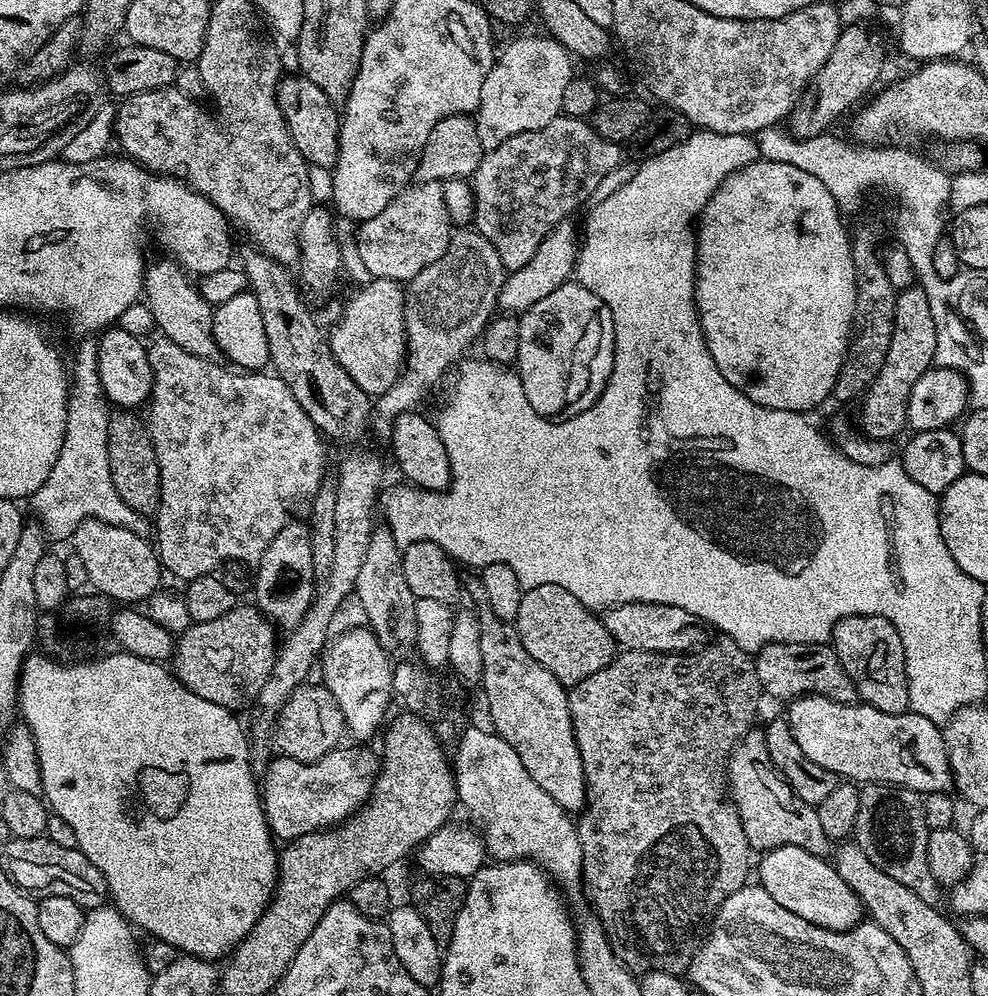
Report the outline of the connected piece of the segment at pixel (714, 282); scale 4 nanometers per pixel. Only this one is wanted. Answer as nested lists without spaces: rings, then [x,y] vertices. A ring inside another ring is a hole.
[[[763,158],[727,176],[700,214],[696,230],[696,313],[700,316],[706,346],[710,346],[710,354],[714,354],[718,370],[722,370],[722,378],[726,378],[730,386],[746,394],[746,398],[750,398],[750,402],[758,406],[808,414],[811,413],[811,408],[818,407],[824,399],[832,396],[832,387],[840,373],[844,356],[848,353],[856,315],[856,271],[852,240],[844,229],[843,219],[845,217],[829,190],[813,175],[785,162]]]

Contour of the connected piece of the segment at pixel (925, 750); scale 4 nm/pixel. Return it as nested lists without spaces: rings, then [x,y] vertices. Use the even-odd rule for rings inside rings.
[[[798,696],[787,705],[787,708],[788,713],[786,713],[786,719],[790,730],[794,734],[794,738],[798,742],[798,746],[802,746],[802,754],[806,754],[806,758],[810,758],[810,762],[818,762],[818,766],[826,766],[826,770],[830,770],[835,776],[839,776],[845,781],[859,782],[861,785],[897,784],[900,788],[909,788],[921,794],[948,792],[953,787],[952,767],[950,766],[948,747],[944,741],[944,734],[941,725],[930,722],[930,718],[922,718],[911,710],[903,712],[902,714],[886,714],[882,710],[872,708],[863,702],[843,704],[842,702],[834,702],[830,698],[822,698],[821,696]]]

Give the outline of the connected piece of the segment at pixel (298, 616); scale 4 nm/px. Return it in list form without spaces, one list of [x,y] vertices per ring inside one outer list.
[[[289,522],[274,536],[274,542],[266,546],[255,568],[255,607],[259,608],[276,625],[277,629],[291,630],[298,627],[303,616],[311,608],[318,585],[316,567],[312,557],[311,527],[307,523]]]

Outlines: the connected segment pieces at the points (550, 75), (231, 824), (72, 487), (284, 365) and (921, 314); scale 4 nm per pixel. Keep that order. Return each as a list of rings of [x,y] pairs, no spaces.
[[[547,34],[539,35],[512,40],[499,49],[490,77],[493,145],[514,138],[514,134],[538,130],[561,115],[563,94],[574,77],[574,60],[557,40]]]
[[[115,650],[109,656],[104,656],[101,660],[97,658],[89,659],[87,662],[57,662],[53,657],[47,654],[32,654],[24,661],[24,671],[20,673],[20,691],[18,693],[18,712],[21,712],[23,723],[28,726],[33,734],[33,740],[36,743],[37,761],[40,764],[42,774],[42,793],[43,799],[46,801],[49,809],[55,815],[62,818],[62,822],[66,822],[74,829],[74,838],[76,839],[76,847],[82,854],[86,854],[86,858],[90,858],[90,862],[94,862],[94,866],[98,866],[98,870],[102,870],[102,874],[108,883],[108,894],[111,903],[123,915],[124,919],[131,922],[141,933],[149,932],[147,935],[154,940],[161,940],[169,943],[170,946],[176,948],[177,953],[186,956],[197,956],[199,960],[219,961],[221,958],[227,957],[229,953],[235,949],[241,940],[246,938],[246,934],[250,934],[250,930],[258,922],[258,918],[264,916],[264,911],[268,909],[268,904],[272,901],[272,893],[276,890],[276,873],[278,871],[278,848],[274,843],[272,829],[268,827],[268,817],[264,815],[264,805],[262,803],[262,792],[258,787],[258,780],[252,777],[252,760],[248,757],[248,740],[244,737],[244,728],[235,720],[233,713],[229,709],[222,706],[214,706],[214,702],[206,702],[206,698],[198,698],[198,694],[194,694],[186,687],[176,675],[174,675],[163,663],[155,660],[143,660],[134,654],[123,650]]]
[[[84,338],[76,348],[76,361],[70,364],[70,384],[71,388],[68,393],[68,422],[66,424],[66,438],[62,442],[62,450],[46,478],[42,482],[39,490],[30,497],[30,504],[36,511],[35,519],[41,528],[49,537],[57,536],[58,539],[64,540],[75,533],[76,528],[84,520],[101,520],[110,522],[116,526],[122,526],[131,532],[141,534],[149,531],[150,524],[145,517],[141,516],[114,490],[114,478],[110,478],[110,458],[108,457],[108,418],[110,415],[110,405],[108,395],[102,390],[102,378],[98,372],[98,343],[95,339]]]
[[[248,246],[242,267],[248,276],[249,289],[258,298],[258,310],[262,310],[268,358],[271,367],[276,367],[273,368],[275,375],[290,386],[290,394],[298,398],[298,406],[306,410],[310,422],[314,422],[321,436],[329,441],[345,440],[348,444],[362,439],[372,412],[374,416],[373,397],[367,396],[358,382],[346,374],[338,358],[334,358],[325,329],[320,329],[307,302],[300,297],[301,285],[293,273],[293,277],[288,273],[291,272],[289,265],[279,264],[259,248]]]
[[[913,286],[905,288],[897,295],[896,305],[894,306],[894,334],[890,334],[890,350],[886,350],[886,362],[882,362],[882,370],[878,370],[878,374],[874,378],[874,382],[869,386],[867,392],[862,397],[860,408],[860,424],[858,424],[859,431],[863,432],[865,436],[874,438],[875,440],[887,440],[889,442],[895,441],[895,436],[900,431],[905,431],[908,428],[908,403],[910,402],[910,390],[914,390],[914,382],[918,382],[918,378],[922,378],[922,374],[926,374],[926,370],[933,367],[936,359],[936,331],[934,330],[934,314],[930,314],[930,298],[926,298],[923,288]]]

